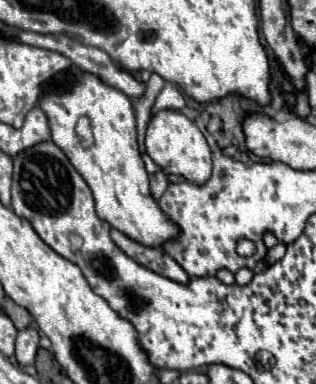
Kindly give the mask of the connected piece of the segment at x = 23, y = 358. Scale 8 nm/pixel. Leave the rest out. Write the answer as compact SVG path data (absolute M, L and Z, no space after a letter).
M34 327L22 329L16 337L16 359L20 367L32 365L38 351L38 331Z

